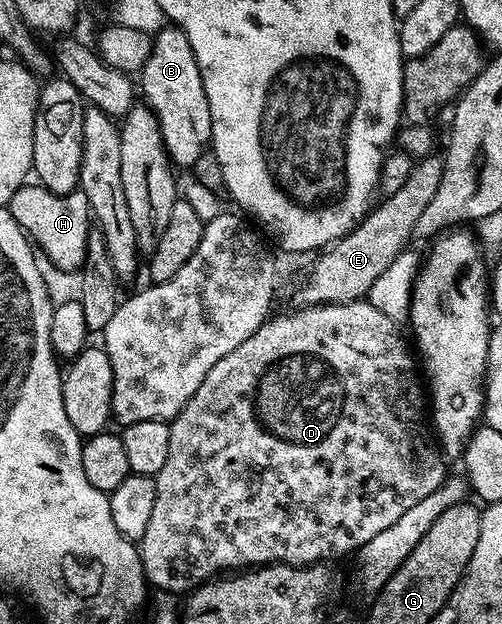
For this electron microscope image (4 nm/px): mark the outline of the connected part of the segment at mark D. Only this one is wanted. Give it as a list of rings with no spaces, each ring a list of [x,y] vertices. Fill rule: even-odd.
[[[366,299],[351,301],[348,305],[309,305],[297,310],[297,313],[284,313],[281,317],[268,319],[244,343],[219,359],[193,397],[171,419],[168,427],[170,451],[166,463],[162,463],[162,471],[155,476],[154,512],[150,514],[146,535],[138,542],[140,561],[149,586],[156,588],[157,585],[157,590],[165,593],[184,595],[229,571],[244,571],[261,565],[315,565],[331,562],[331,557],[355,554],[357,549],[370,543],[374,535],[386,531],[386,527],[410,511],[414,503],[422,503],[430,491],[444,484],[446,461],[430,436],[426,393],[416,382],[418,361],[400,334],[401,326],[382,315],[382,311]]]

